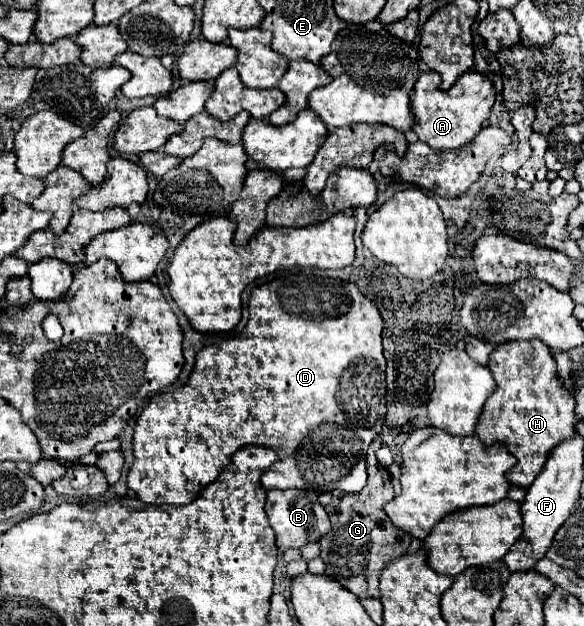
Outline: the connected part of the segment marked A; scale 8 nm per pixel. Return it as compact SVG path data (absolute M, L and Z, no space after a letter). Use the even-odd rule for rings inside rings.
M423 72L413 86L411 108L415 116L413 132L433 150L453 150L475 138L475 134L485 126L491 106L495 104L493 82L479 72L463 74L451 90L439 90L439 78L435 72Z

